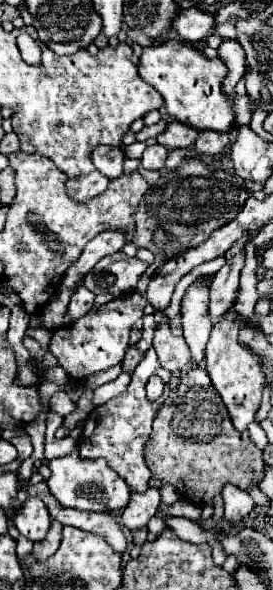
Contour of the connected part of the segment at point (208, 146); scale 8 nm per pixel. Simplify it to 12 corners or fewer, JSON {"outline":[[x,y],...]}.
{"outline":[[200,132],[194,148],[200,154],[220,154],[228,134]]}

